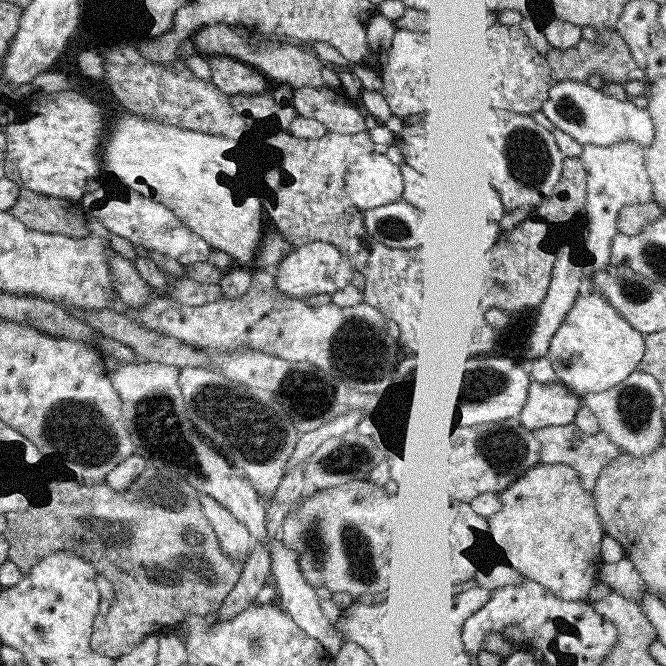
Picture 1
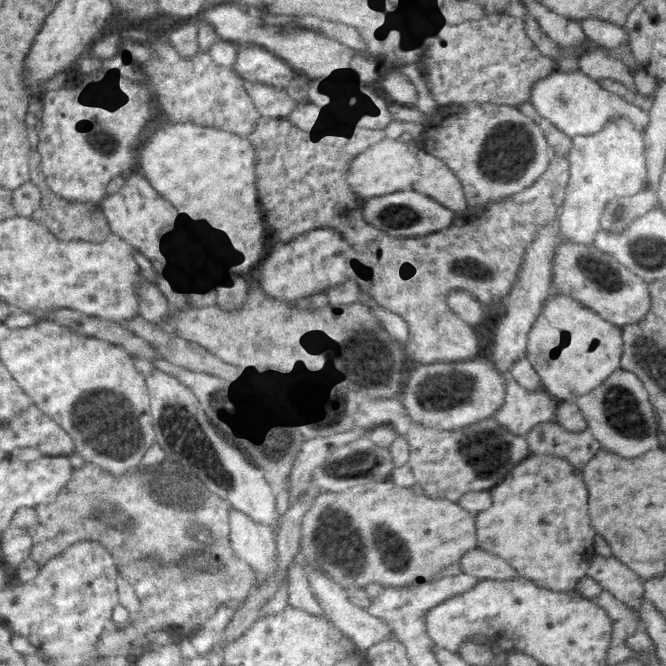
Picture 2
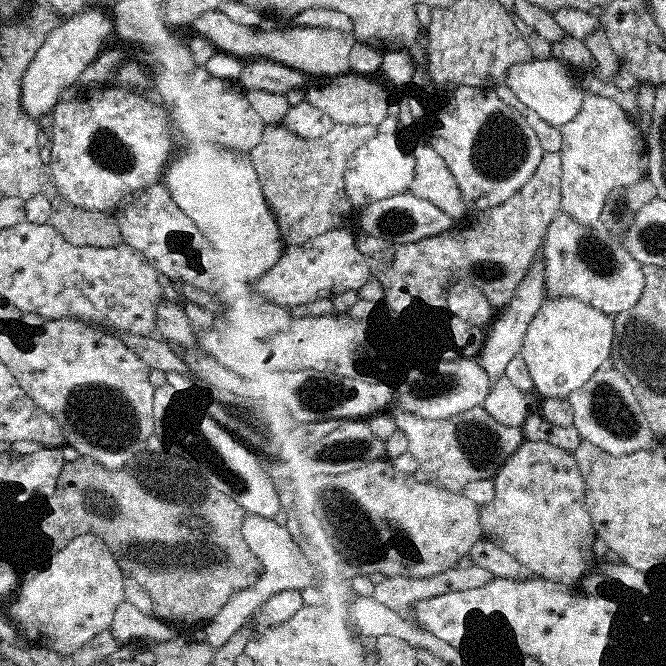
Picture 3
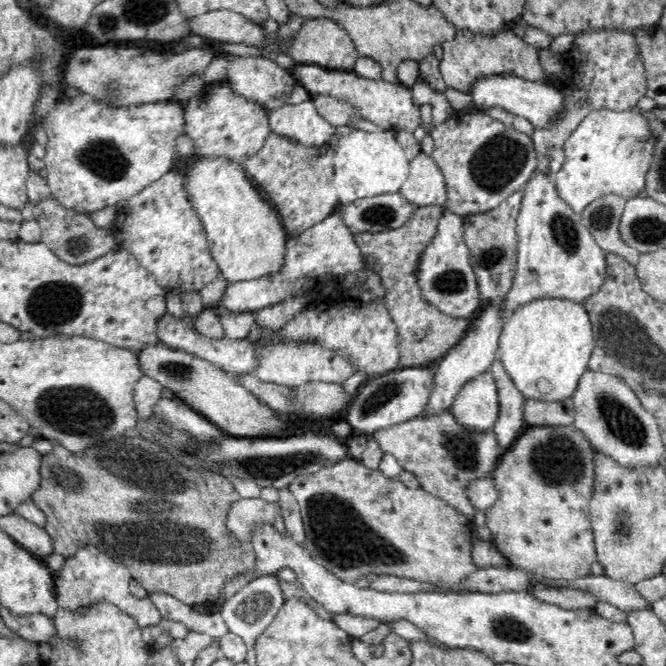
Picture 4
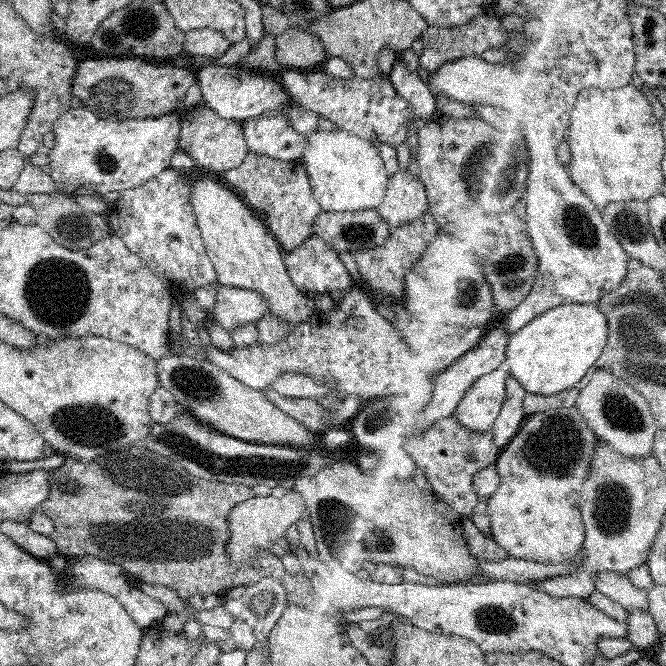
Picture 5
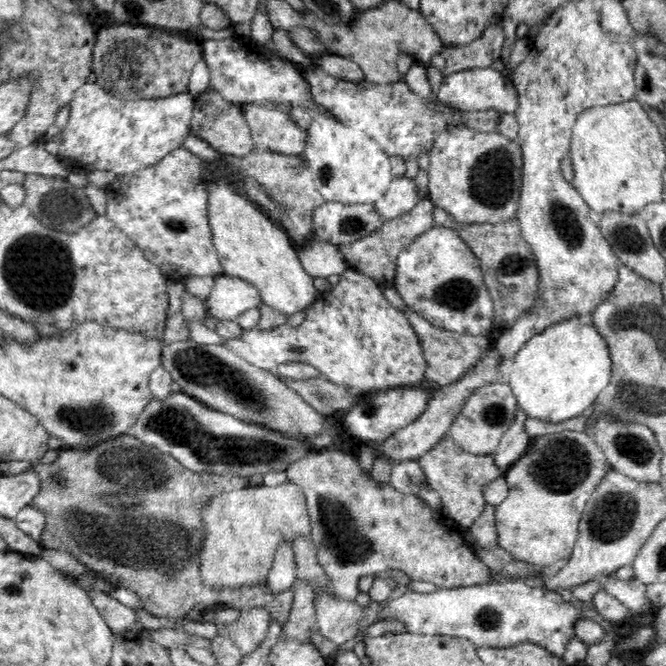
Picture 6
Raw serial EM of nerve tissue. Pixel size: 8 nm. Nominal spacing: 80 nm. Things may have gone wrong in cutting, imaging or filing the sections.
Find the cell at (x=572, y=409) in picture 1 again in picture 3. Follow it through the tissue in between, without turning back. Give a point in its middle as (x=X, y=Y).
(x=507, y=404)

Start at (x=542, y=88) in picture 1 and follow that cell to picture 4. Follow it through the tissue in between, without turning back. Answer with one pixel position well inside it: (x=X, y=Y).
(x=472, y=56)

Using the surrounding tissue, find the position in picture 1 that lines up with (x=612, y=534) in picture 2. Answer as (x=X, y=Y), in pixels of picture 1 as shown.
(x=621, y=538)

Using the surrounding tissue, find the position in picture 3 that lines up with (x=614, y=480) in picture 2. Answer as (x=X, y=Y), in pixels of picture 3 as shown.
(x=606, y=477)

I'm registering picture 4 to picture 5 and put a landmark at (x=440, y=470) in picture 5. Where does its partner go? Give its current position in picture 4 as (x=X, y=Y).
(x=433, y=473)

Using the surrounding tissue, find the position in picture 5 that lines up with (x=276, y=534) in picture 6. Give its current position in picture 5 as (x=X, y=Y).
(x=284, y=528)

